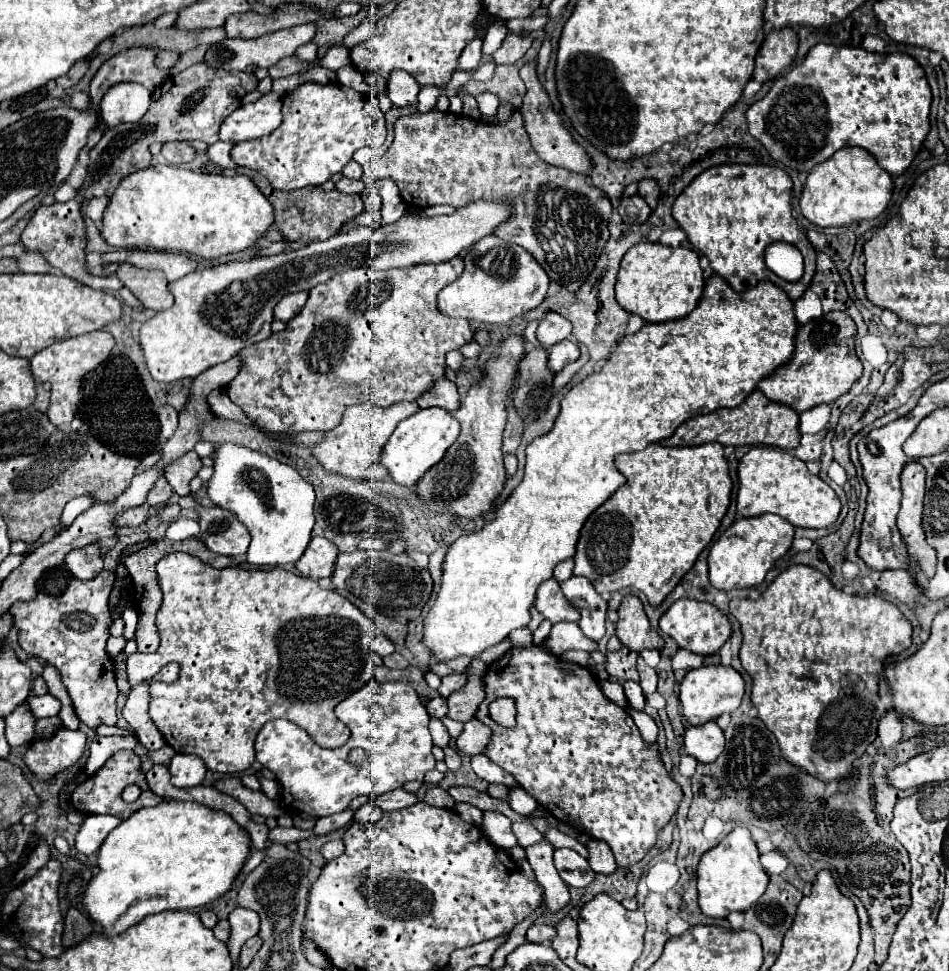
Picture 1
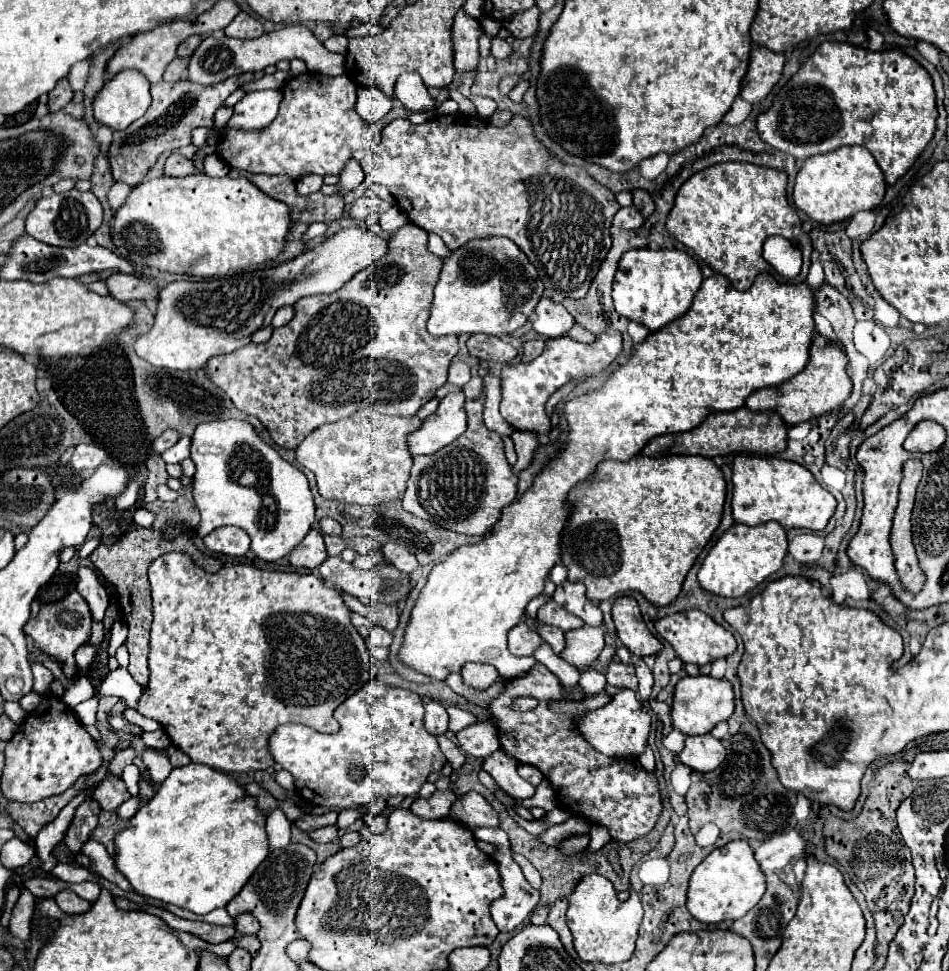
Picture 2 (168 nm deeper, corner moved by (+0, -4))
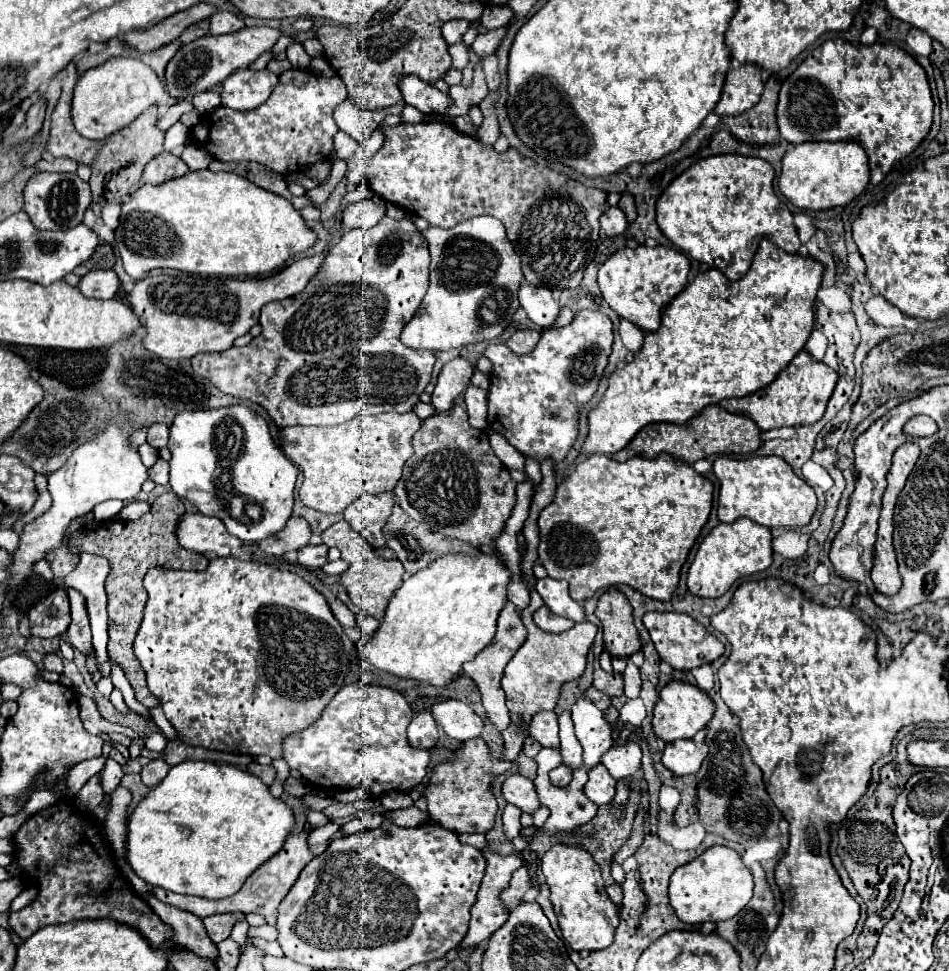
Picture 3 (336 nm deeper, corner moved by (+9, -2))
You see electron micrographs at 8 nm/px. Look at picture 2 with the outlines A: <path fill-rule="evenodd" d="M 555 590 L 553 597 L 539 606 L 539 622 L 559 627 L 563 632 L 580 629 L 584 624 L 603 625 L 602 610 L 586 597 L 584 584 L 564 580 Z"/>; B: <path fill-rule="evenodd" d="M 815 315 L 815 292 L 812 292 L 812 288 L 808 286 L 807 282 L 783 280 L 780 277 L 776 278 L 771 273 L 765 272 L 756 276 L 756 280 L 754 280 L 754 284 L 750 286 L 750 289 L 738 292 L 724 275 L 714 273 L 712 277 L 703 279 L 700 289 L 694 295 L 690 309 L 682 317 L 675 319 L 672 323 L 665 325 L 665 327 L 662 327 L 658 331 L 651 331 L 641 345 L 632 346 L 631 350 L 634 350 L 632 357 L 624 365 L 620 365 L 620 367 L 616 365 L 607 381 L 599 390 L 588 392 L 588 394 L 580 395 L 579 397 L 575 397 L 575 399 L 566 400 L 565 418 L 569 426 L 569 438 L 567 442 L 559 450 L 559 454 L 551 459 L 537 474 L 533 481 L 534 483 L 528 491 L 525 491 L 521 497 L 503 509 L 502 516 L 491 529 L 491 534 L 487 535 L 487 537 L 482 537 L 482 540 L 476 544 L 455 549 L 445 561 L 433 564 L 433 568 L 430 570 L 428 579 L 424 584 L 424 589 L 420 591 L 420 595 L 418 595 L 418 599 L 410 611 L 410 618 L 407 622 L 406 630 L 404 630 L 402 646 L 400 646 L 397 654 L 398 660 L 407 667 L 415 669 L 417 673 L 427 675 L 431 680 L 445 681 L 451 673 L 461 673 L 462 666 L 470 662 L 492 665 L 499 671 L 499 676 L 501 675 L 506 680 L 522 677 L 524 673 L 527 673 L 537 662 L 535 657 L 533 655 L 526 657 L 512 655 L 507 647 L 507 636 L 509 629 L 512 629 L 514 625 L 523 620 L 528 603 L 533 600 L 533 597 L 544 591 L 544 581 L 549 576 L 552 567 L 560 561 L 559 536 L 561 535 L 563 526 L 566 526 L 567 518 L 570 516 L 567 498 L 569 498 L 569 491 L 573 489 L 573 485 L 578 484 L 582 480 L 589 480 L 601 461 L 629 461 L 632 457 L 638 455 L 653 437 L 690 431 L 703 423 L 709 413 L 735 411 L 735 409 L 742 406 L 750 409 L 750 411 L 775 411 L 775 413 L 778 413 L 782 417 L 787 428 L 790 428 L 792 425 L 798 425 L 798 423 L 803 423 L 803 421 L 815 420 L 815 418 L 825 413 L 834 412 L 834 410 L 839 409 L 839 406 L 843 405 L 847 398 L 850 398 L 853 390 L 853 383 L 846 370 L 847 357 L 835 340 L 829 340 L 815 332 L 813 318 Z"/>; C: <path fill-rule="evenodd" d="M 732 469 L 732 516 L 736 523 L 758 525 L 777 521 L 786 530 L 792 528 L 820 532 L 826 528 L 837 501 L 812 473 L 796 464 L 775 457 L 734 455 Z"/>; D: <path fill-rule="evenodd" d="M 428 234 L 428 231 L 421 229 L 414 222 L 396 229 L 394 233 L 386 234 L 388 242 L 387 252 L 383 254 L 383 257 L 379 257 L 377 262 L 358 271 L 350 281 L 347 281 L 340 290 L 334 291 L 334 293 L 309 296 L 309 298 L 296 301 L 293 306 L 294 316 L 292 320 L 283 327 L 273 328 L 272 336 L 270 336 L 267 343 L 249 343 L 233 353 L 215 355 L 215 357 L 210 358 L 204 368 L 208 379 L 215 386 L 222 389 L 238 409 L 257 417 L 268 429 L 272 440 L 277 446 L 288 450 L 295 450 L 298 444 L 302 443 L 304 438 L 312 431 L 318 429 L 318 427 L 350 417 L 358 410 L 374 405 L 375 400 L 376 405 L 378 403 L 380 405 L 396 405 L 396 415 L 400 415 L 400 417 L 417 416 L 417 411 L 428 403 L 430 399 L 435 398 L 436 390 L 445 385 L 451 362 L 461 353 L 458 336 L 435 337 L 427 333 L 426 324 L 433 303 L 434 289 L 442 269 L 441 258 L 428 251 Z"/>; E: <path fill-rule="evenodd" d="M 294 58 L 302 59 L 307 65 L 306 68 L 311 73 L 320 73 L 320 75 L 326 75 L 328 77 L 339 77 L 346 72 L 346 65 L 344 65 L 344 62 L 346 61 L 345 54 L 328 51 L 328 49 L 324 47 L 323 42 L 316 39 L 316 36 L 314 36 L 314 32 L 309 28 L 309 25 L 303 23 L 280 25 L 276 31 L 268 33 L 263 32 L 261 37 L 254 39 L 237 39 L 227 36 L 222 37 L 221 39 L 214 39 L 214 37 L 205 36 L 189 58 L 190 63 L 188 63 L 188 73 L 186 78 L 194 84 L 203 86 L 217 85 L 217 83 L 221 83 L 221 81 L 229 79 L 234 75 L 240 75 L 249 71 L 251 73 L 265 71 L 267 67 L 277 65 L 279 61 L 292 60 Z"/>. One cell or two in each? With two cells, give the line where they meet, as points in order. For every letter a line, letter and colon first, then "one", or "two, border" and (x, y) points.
A: two, border (551, 599), (577, 616), (584, 623)
B: two, border (816, 333), (812, 337), (805, 366), (786, 380), (754, 390), (745, 399), (745, 405)
C: one
D: one
E: one

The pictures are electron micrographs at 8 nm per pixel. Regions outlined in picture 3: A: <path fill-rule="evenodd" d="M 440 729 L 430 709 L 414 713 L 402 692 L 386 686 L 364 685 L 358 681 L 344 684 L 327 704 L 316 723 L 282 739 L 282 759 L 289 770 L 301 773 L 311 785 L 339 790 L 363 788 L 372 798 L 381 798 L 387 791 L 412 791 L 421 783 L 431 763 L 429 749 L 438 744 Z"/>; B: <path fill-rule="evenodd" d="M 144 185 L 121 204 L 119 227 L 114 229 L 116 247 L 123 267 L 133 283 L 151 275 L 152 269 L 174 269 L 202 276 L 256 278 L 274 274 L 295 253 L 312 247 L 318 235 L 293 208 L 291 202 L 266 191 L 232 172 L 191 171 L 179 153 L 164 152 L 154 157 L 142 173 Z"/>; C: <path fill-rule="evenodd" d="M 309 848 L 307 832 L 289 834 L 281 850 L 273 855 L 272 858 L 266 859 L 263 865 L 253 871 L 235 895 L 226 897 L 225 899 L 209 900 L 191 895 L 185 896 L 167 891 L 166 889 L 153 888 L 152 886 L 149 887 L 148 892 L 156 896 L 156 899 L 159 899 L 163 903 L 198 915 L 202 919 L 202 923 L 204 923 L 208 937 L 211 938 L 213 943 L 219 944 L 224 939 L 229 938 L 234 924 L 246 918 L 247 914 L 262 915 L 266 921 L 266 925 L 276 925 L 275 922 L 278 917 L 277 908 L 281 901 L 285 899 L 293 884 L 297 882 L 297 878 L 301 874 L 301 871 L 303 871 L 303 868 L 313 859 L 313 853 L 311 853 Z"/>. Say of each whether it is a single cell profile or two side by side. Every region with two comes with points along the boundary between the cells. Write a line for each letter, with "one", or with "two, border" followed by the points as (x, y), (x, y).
A: two, border (415, 713), (406, 727), (406, 736), (411, 745), (427, 750)
B: two, border (190, 170), (158, 184), (145, 184)
C: two, border (245, 916), (239, 911), (229, 911), (222, 914), (211, 914), (202, 920)

